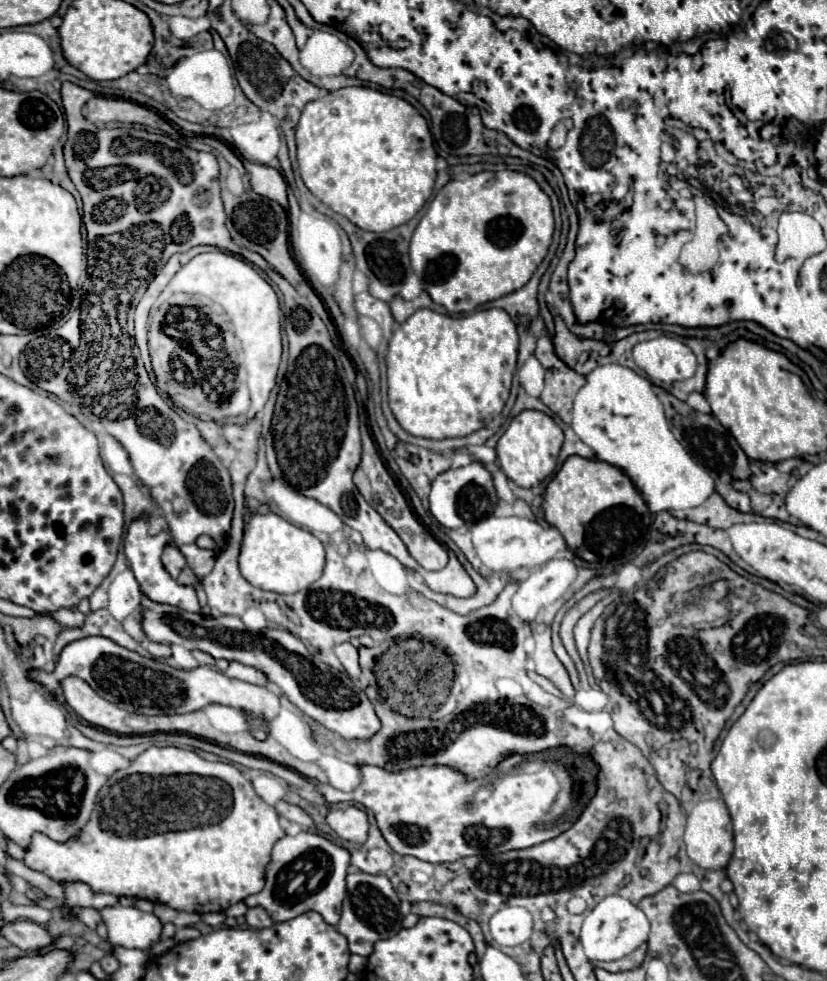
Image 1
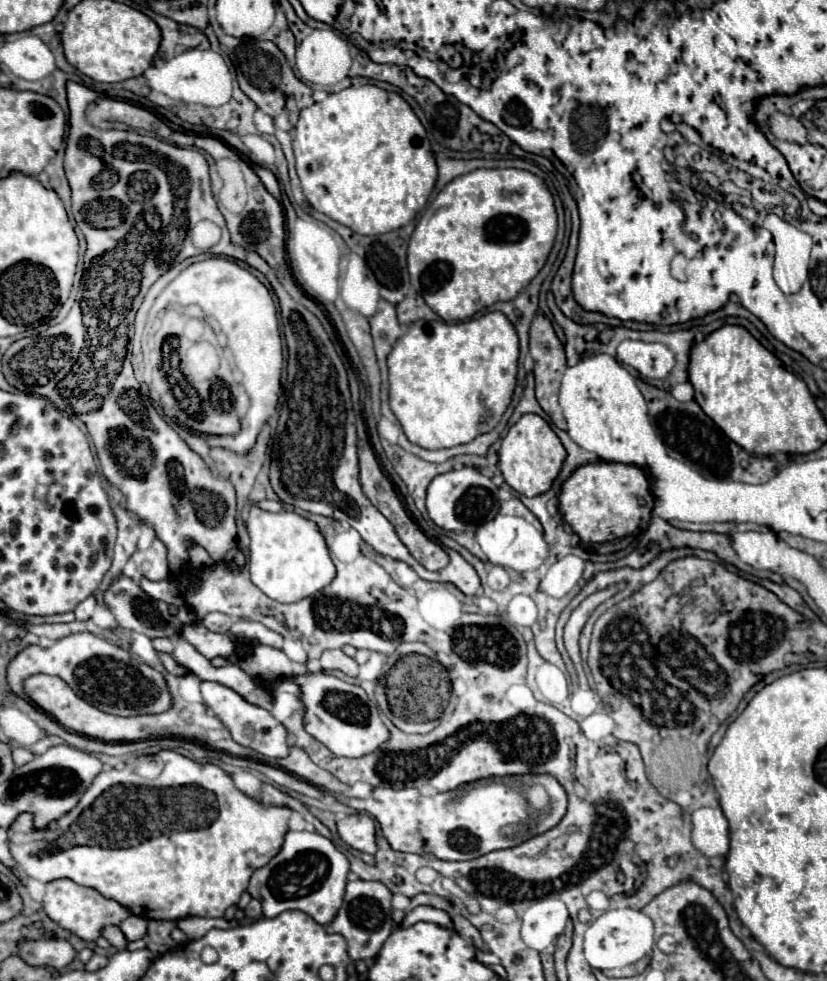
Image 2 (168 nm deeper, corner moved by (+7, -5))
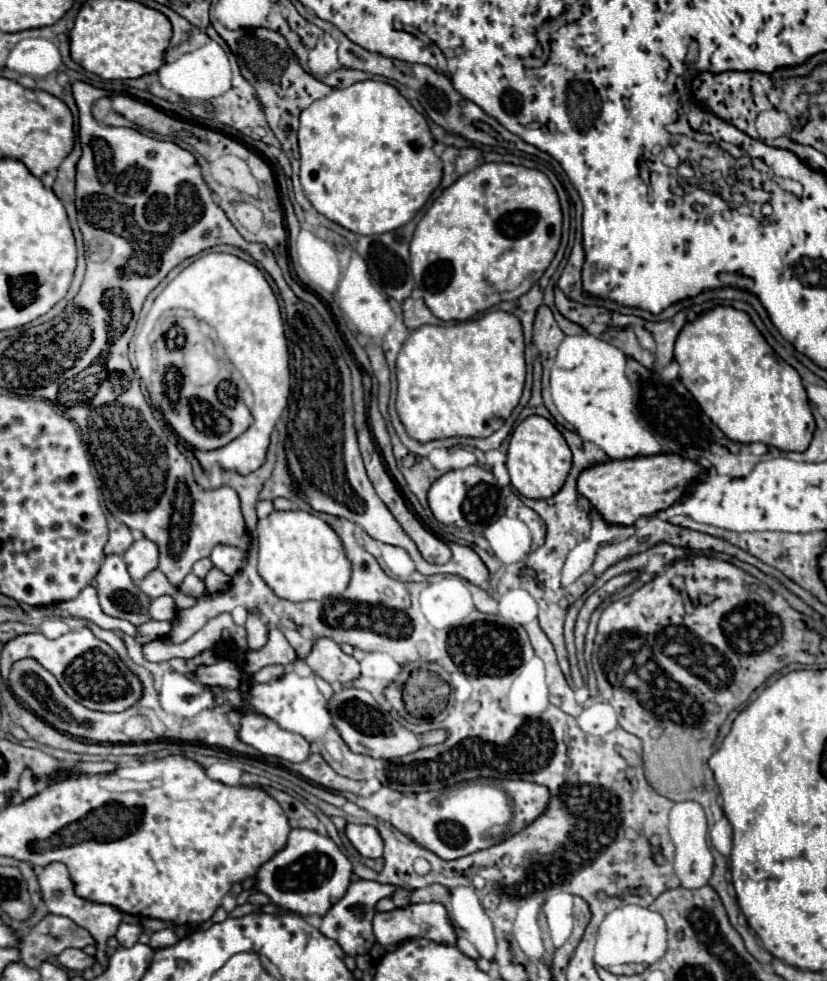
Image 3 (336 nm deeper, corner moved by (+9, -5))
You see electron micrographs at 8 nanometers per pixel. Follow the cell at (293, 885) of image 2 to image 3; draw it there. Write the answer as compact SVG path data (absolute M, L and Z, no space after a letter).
M291 829L285 849L263 863L255 879L255 889L265 893L277 907L303 917L323 917L345 895L351 883L351 861L327 835L309 829Z

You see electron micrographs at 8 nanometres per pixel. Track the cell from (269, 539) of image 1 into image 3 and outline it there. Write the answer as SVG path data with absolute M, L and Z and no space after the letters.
M273 511L257 521L259 535L259 563L261 579L287 601L323 599L345 591L349 585L351 565L343 553L337 533L317 515L305 511Z

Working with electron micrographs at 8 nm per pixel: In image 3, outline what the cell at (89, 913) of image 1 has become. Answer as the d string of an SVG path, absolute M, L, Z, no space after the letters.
M121 923L117 933L115 933L115 939L119 941L121 947L133 947L139 939L139 935L143 933L143 927L141 925L129 925L129 923Z

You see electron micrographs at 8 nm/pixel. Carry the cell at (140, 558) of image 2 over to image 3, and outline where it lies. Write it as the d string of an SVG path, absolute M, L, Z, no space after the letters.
M149 539L135 541L123 555L133 581L141 581L159 565L159 547Z

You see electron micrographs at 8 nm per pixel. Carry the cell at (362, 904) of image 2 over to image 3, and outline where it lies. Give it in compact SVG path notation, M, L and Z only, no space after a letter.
M353 881L345 893L345 897L335 903L335 907L331 907L331 911L323 917L323 923L319 927L319 931L323 935L327 935L329 939L335 939L341 949L345 951L345 955L357 957L357 955L365 955L369 953L369 949L375 943L375 935L373 935L373 917L377 913L375 905L379 899L391 895L397 887L395 885L383 885L377 881Z

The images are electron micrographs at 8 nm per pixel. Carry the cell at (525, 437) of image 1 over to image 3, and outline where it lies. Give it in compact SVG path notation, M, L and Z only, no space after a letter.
M529 415L515 427L509 439L505 465L511 477L511 485L517 489L517 493L531 499L549 499L563 487L567 479L571 469L571 451L551 421L539 415Z

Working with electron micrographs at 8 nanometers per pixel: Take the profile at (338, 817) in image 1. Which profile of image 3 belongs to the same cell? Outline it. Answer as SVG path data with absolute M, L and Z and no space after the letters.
M347 823L345 835L351 841L351 845L363 855L377 859L383 855L383 841L381 835L375 827L371 825L357 825L357 823Z

